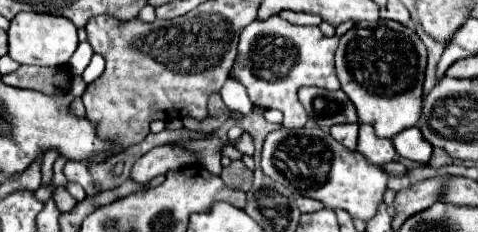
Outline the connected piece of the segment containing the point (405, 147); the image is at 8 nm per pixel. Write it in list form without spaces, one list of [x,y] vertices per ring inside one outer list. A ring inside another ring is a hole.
[[[410,127],[402,133],[398,133],[394,139],[392,139],[394,147],[396,147],[396,153],[400,157],[406,157],[410,161],[416,161],[416,163],[428,163],[430,157],[432,157],[432,145],[426,143],[422,131],[418,131],[418,127]]]

